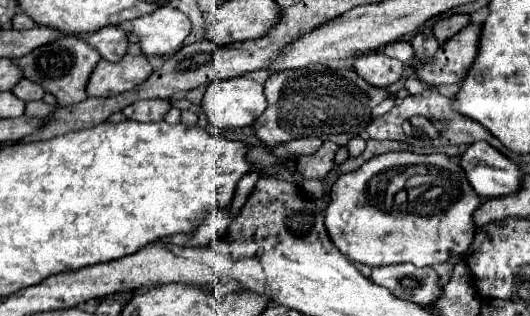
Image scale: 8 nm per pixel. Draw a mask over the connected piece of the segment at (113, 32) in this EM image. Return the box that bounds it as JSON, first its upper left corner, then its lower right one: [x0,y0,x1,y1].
[84,25,130,63]

